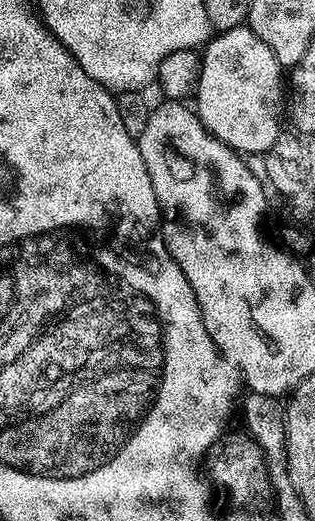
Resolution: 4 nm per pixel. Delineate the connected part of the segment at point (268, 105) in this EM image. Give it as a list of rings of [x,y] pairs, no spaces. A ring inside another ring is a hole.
[[[249,25],[233,26],[217,33],[203,49],[201,76],[194,94],[196,113],[210,134],[241,154],[264,154],[282,132],[280,112],[284,110],[284,72],[276,56],[264,40],[260,40]]]

